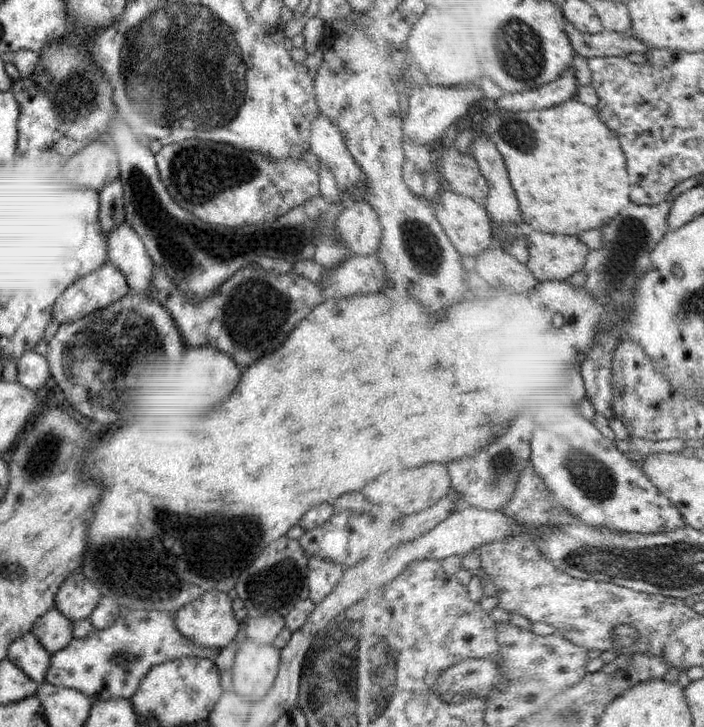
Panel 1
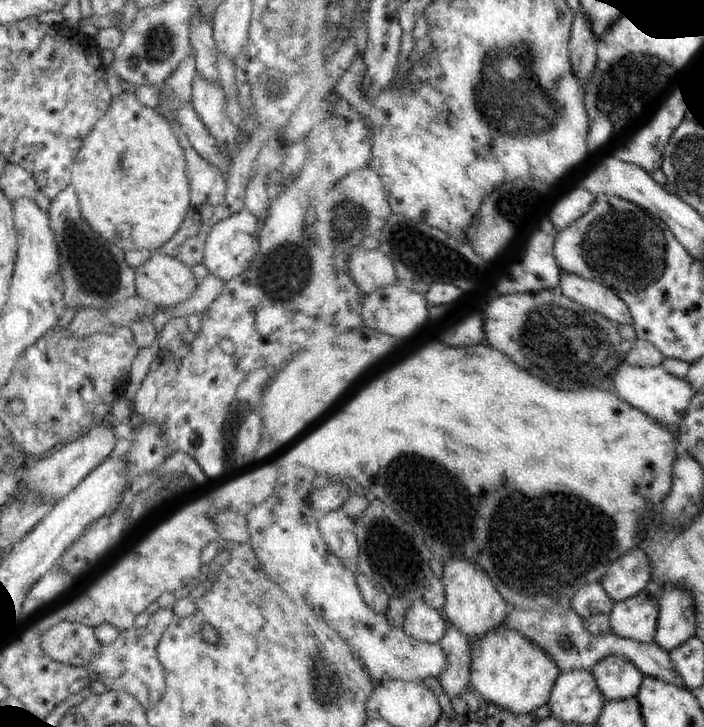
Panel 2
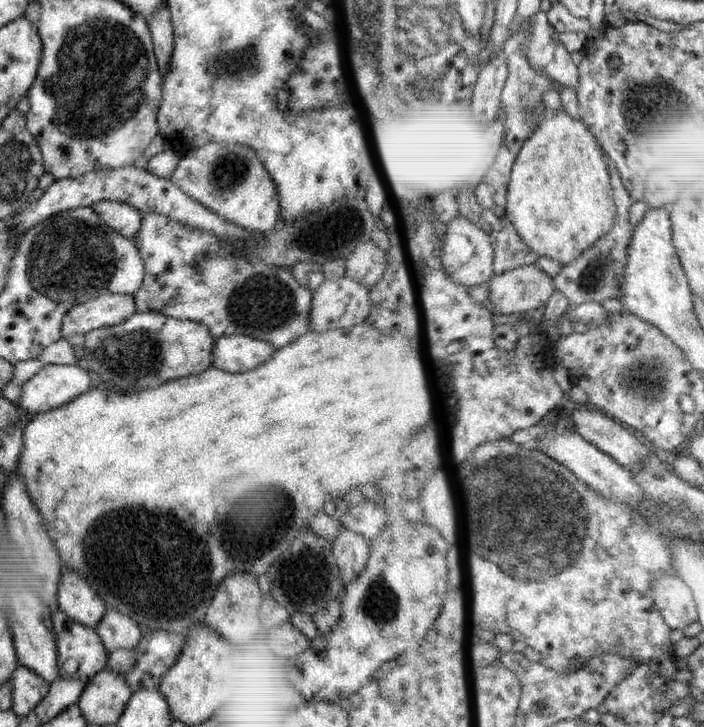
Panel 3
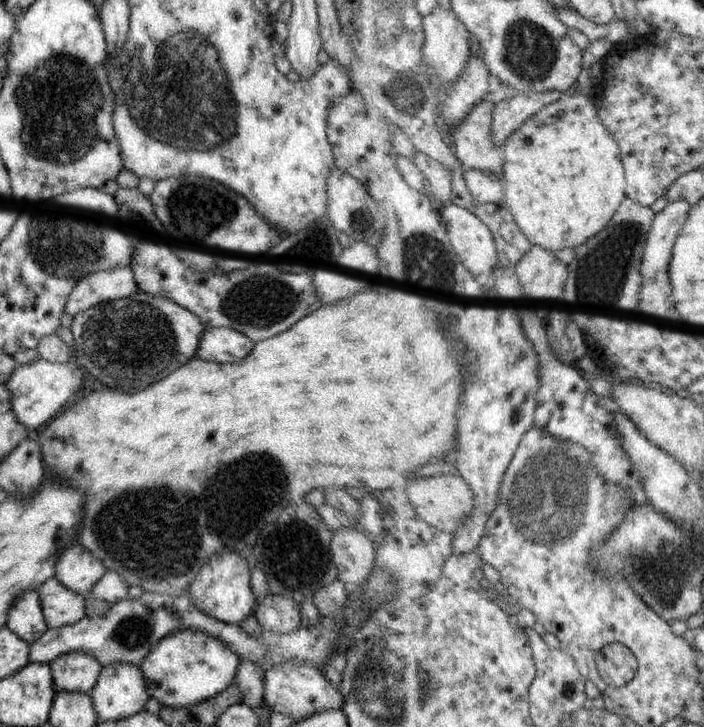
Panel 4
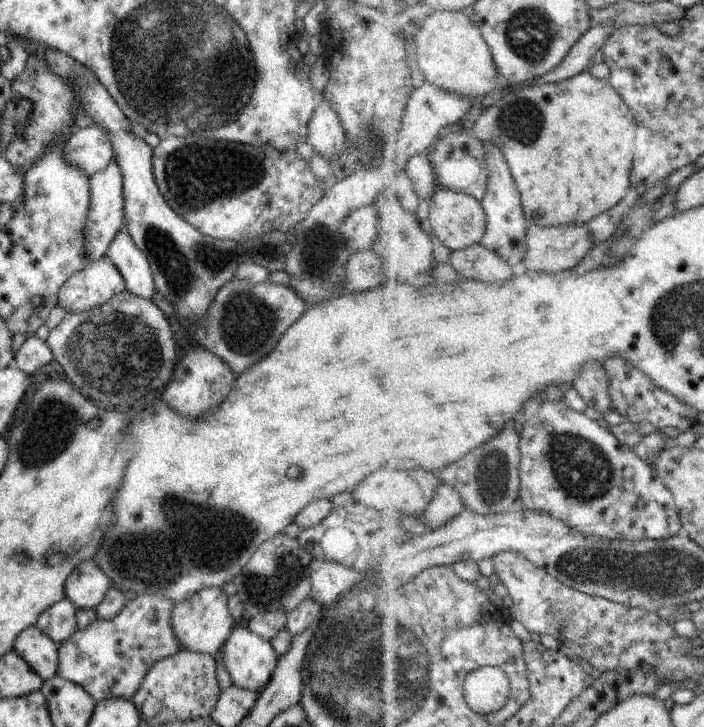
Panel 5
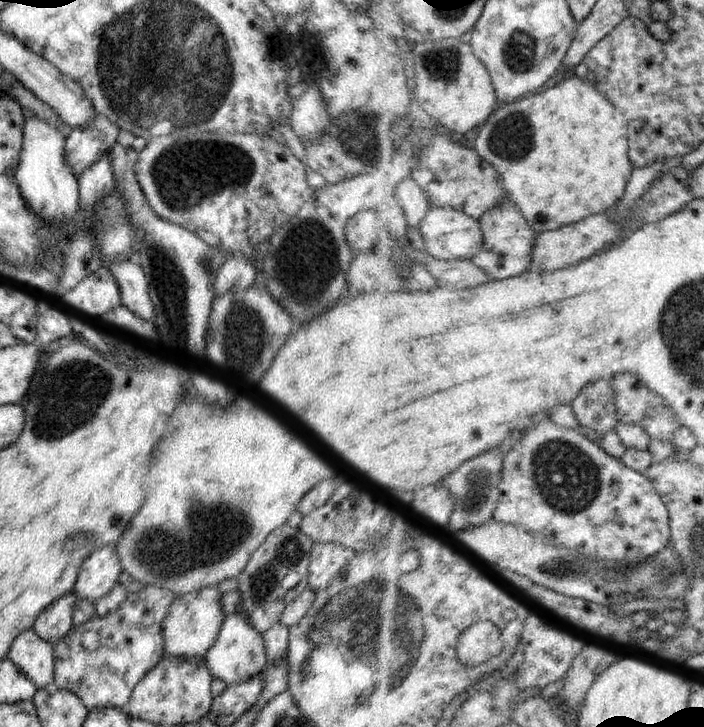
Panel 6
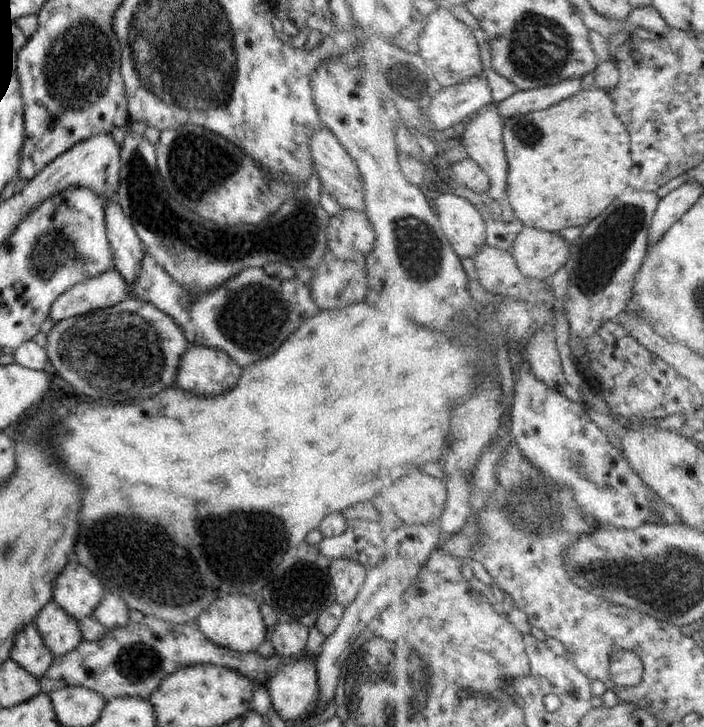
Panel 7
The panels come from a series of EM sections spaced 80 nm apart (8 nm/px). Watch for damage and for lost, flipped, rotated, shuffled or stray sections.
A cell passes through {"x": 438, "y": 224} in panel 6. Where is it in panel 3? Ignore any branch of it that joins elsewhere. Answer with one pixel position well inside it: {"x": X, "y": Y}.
{"x": 469, "y": 256}

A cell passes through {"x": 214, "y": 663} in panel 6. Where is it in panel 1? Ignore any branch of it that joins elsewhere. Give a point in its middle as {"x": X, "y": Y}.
{"x": 255, "y": 668}

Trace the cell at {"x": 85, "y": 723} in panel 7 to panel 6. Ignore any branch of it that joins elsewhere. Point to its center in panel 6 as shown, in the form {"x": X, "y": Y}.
{"x": 61, "y": 716}

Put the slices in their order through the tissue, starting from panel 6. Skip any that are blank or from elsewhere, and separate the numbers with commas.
6, 5, 1, 7, 4, 2, 3

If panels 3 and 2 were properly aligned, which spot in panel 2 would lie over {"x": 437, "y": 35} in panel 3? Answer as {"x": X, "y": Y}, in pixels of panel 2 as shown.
{"x": 264, "y": 42}

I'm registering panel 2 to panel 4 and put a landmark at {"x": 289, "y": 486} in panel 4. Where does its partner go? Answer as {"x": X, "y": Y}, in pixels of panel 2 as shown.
{"x": 389, "y": 489}

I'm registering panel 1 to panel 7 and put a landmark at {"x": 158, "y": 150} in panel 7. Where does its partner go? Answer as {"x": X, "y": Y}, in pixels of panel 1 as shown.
{"x": 161, "y": 165}

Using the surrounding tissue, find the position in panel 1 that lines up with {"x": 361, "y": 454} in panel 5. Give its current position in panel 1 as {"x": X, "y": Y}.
{"x": 366, "y": 452}

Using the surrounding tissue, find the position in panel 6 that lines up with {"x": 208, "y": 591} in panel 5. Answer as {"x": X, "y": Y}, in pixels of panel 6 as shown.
{"x": 211, "y": 587}

